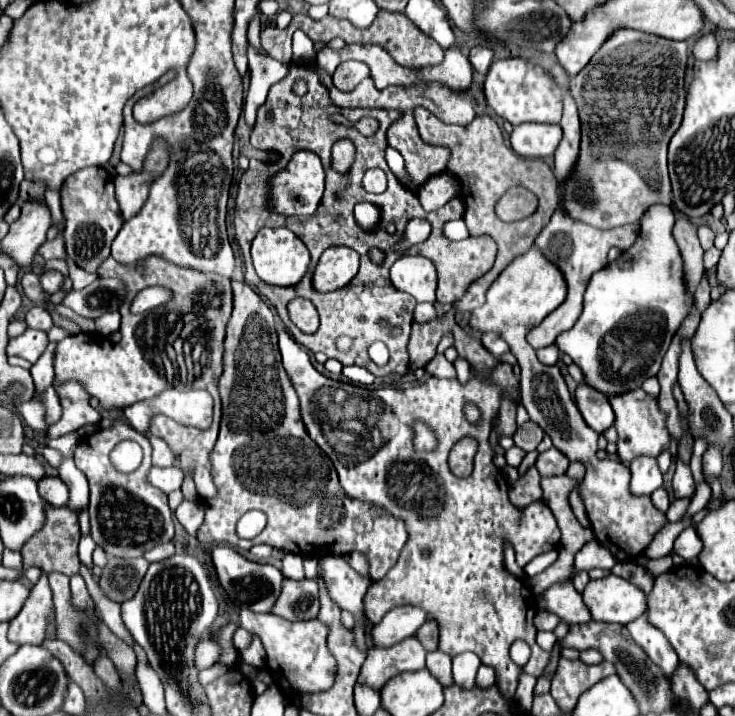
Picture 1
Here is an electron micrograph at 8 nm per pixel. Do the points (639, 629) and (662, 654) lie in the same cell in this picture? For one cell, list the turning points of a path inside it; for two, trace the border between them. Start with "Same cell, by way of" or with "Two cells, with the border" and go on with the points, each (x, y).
Same cell, by way of (657, 641)

